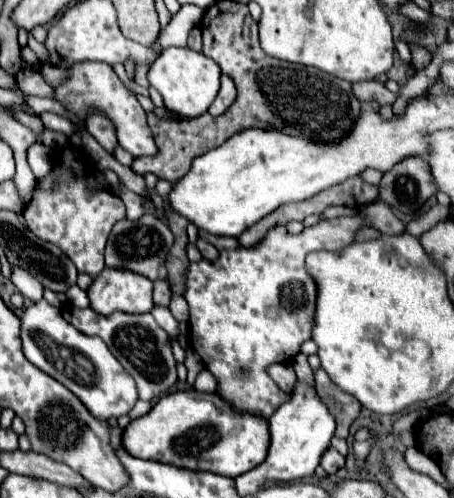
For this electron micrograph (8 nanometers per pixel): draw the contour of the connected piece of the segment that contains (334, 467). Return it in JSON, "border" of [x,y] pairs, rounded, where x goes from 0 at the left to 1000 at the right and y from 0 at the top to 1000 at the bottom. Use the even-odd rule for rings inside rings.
{"border":[[[720,900],[716,912],[707,916],[707,936],[720,952],[742,952],[756,936],[760,936],[760,920],[738,904],[738,900]]]}

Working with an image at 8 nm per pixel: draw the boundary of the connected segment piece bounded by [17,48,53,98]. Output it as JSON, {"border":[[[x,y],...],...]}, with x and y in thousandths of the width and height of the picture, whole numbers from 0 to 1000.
{"border":[[[64,96],[51,100],[51,137],[46,149],[37,149],[37,169],[64,193],[117,197],[117,177],[95,161],[90,127]]]}

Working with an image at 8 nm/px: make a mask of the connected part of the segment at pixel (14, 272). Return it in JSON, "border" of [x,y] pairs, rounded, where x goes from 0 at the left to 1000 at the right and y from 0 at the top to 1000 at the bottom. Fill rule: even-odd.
{"border":[[[24,534],[24,566],[33,570],[33,578],[37,578],[51,594],[68,598],[73,606],[86,606],[86,602],[95,598],[95,574],[90,574],[64,546],[55,546],[51,538]]]}

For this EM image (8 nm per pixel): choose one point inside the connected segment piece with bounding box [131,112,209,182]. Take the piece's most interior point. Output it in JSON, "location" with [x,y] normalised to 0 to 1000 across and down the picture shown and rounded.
{"location":[392,283]}

